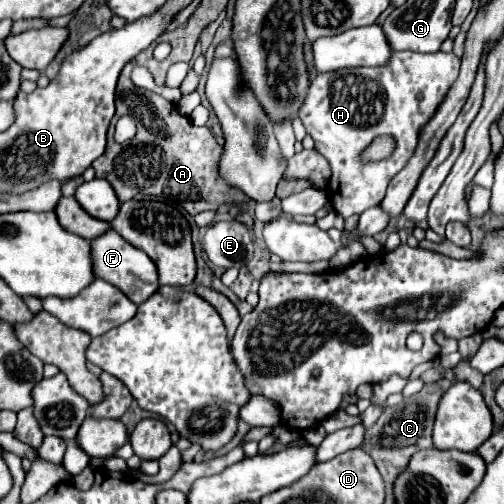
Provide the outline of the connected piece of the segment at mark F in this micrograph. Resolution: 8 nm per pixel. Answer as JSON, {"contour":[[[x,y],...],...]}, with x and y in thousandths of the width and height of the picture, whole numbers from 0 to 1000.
{"contour":[[[214,456],[202,468],[183,472],[179,476],[179,500],[183,500],[187,548],[226,563],[230,571],[238,571],[266,603],[282,603],[294,587],[302,587],[317,571],[310,532],[306,532],[302,516],[294,516],[294,504],[278,500],[274,492],[262,492],[262,484],[254,484],[230,460]]]}

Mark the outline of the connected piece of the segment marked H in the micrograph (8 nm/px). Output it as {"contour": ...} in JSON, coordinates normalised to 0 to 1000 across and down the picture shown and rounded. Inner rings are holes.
{"contour":[[[786,103],[762,135],[679,135],[623,155],[591,234],[623,274],[627,298],[659,333],[647,385],[679,433],[718,425],[726,413],[750,409],[762,397],[774,353],[817,313],[837,254],[881,202],[909,155],[909,135],[913,115],[905,107]],[[750,270],[782,274],[786,294],[778,310],[750,321],[718,317],[718,302]]]}

